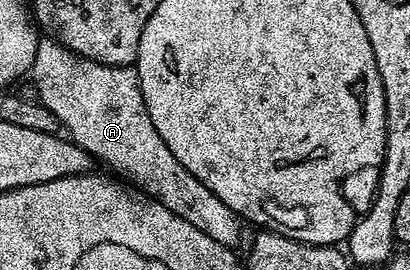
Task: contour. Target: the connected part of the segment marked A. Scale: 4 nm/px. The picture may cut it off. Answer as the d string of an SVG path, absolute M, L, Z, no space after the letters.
M40 38L36 41L31 80L40 103L54 114L57 125L65 128L63 131L71 140L89 152L93 161L109 164L125 176L125 181L133 180L128 182L166 206L166 210L178 214L178 218L186 218L190 226L202 230L214 242L222 242L222 246L231 249L237 247L242 227L240 217L170 154L170 146L162 142L162 134L150 122L135 67L85 60L59 40Z

